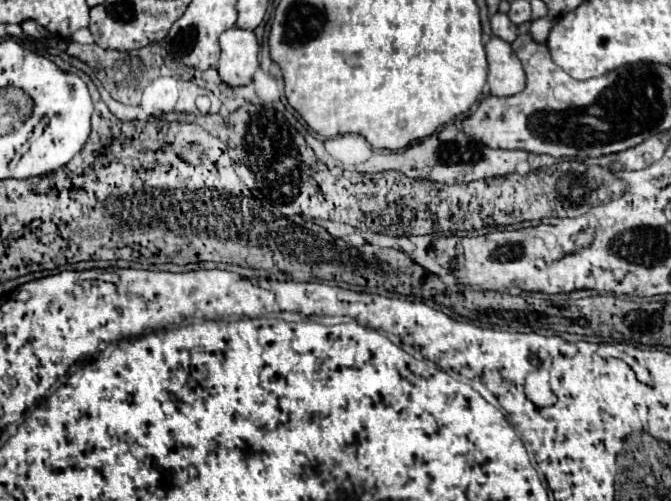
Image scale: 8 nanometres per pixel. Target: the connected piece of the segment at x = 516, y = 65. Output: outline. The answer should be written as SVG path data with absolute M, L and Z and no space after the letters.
M492 36L486 44L488 86L494 96L512 96L524 90L526 74L510 44Z

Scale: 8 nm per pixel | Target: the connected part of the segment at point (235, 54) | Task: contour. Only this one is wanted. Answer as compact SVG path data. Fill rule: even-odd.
M230 28L220 36L220 66L218 74L228 86L246 86L258 70L258 40L254 32Z

